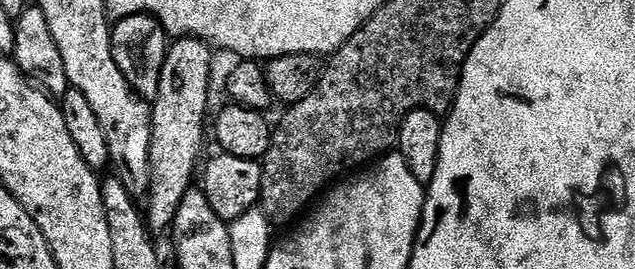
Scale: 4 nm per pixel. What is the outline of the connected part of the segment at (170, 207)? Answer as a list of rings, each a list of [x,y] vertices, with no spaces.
[[[194,35],[172,40],[167,50],[167,58],[161,71],[159,97],[153,102],[151,111],[151,164],[153,172],[149,188],[149,195],[151,195],[149,221],[154,228],[155,225],[159,229],[165,228],[166,225],[168,228],[174,222],[175,212],[179,210],[183,196],[192,192],[191,180],[194,177],[196,180],[197,170],[200,168],[199,156],[203,153],[203,124],[207,121],[207,100],[211,97],[211,52],[213,52],[212,46]]]

